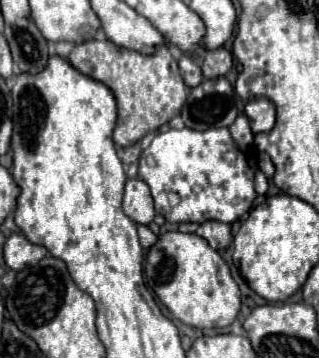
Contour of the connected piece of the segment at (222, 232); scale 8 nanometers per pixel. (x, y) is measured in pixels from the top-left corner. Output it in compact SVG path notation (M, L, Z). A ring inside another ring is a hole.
M207 221L199 225L197 235L203 237L213 249L223 251L231 243L231 225L219 221Z

